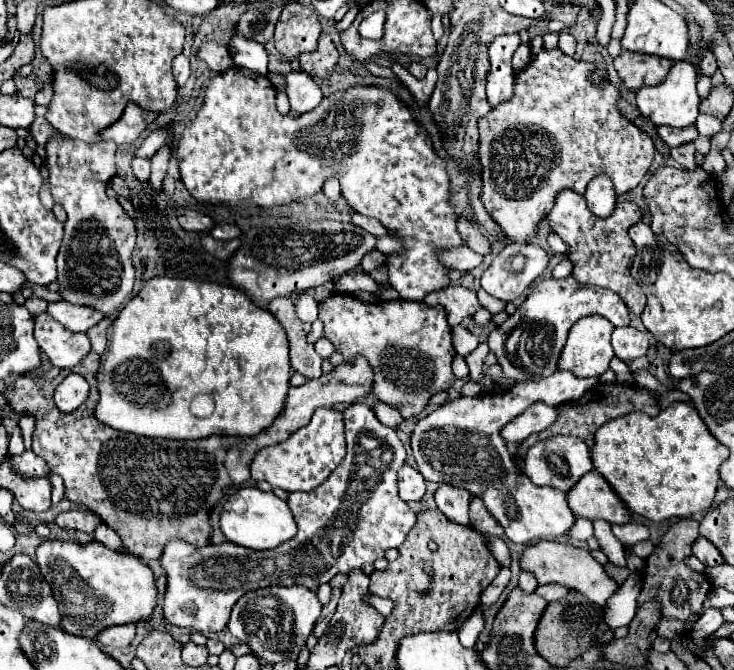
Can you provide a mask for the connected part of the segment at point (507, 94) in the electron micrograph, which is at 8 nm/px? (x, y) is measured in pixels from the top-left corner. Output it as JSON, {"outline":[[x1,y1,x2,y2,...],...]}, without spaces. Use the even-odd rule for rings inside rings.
{"outline":[[520,34,498,36,488,48,490,54,490,72,486,82,486,96,492,108,508,102,514,94,514,70,512,70,512,54,522,44]]}

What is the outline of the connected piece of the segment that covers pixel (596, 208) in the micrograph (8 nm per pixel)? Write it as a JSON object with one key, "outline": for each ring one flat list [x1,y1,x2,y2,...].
{"outline":[[608,176,592,178,584,196,586,196,590,212,594,216,598,216,598,218,608,218,616,208,614,184,612,184,612,180]]}

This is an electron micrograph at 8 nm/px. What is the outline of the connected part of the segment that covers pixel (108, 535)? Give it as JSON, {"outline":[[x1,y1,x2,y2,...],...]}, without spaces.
{"outline":[[100,524,100,526,96,528,94,538,96,538,98,542,102,542,104,546,108,546,110,550,126,552,126,548,124,548,124,546,122,546,122,542,120,542,120,536,118,536,110,526,106,526,106,524]]}

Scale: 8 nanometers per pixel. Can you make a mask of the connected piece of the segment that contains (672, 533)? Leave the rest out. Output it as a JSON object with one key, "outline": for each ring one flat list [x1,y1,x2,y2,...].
{"outline":[[682,518,676,524,670,526,670,530,664,534,660,546,654,548,650,558,646,560,644,570,644,588,638,598,638,602,650,600,658,596,662,600,662,616,664,618,678,618,688,620,692,614,698,614,702,610,702,604,706,602,708,592,712,590,712,584,708,578,704,578,702,572,694,572,684,564,684,558,690,556,692,544,698,538,698,522,690,518]]}

